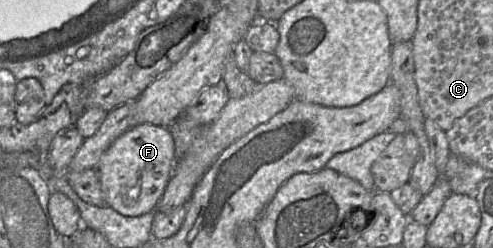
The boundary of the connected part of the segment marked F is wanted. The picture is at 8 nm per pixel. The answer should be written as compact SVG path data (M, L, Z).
M143 123L120 135L95 167L105 204L121 215L137 217L157 209L176 166L175 144L168 127Z

